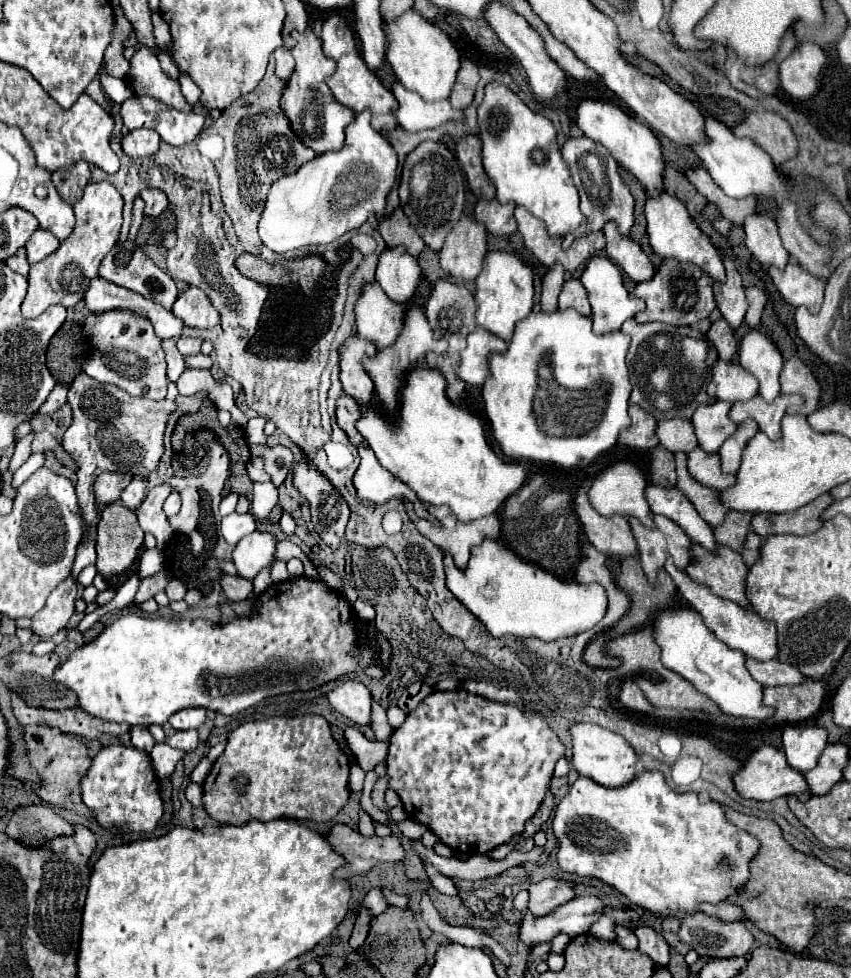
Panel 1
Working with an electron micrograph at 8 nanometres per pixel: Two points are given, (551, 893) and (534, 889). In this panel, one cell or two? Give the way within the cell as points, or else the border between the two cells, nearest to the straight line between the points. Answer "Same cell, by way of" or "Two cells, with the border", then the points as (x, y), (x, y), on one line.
Same cell, by way of (543, 893)

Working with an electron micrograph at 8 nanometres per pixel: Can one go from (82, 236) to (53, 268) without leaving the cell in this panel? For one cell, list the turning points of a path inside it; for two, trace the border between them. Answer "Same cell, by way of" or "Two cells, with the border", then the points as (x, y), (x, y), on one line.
Same cell, by way of (71, 254)

